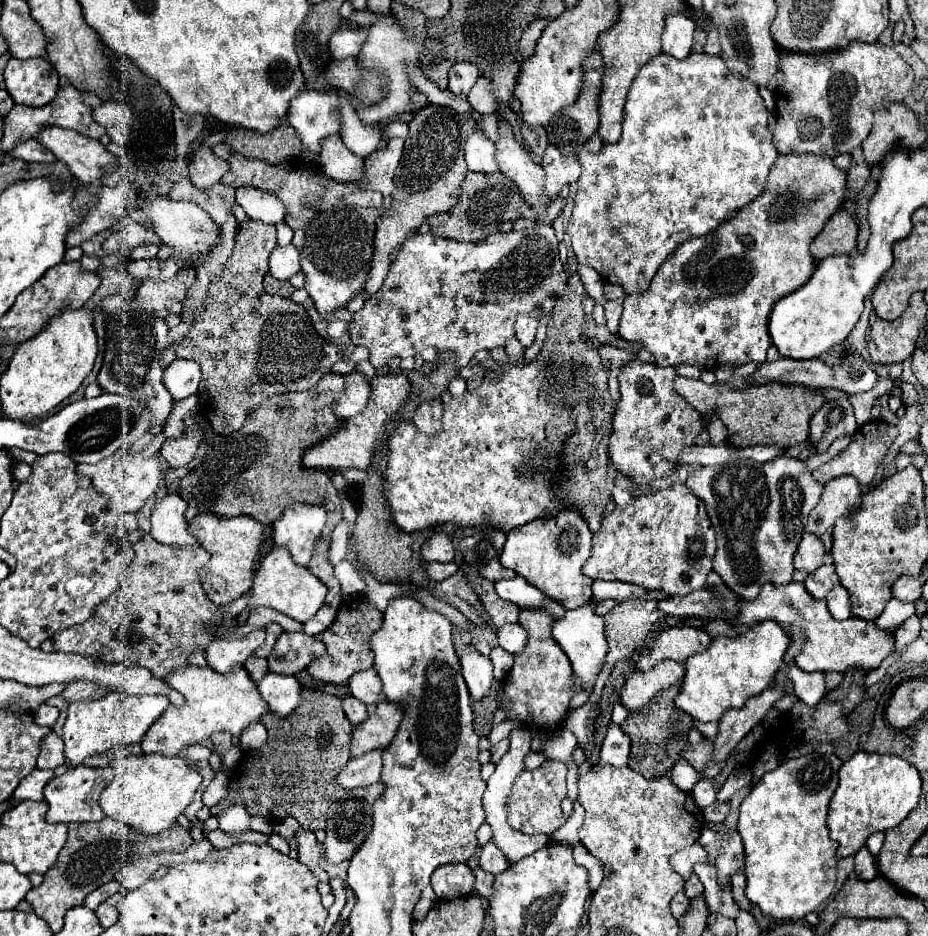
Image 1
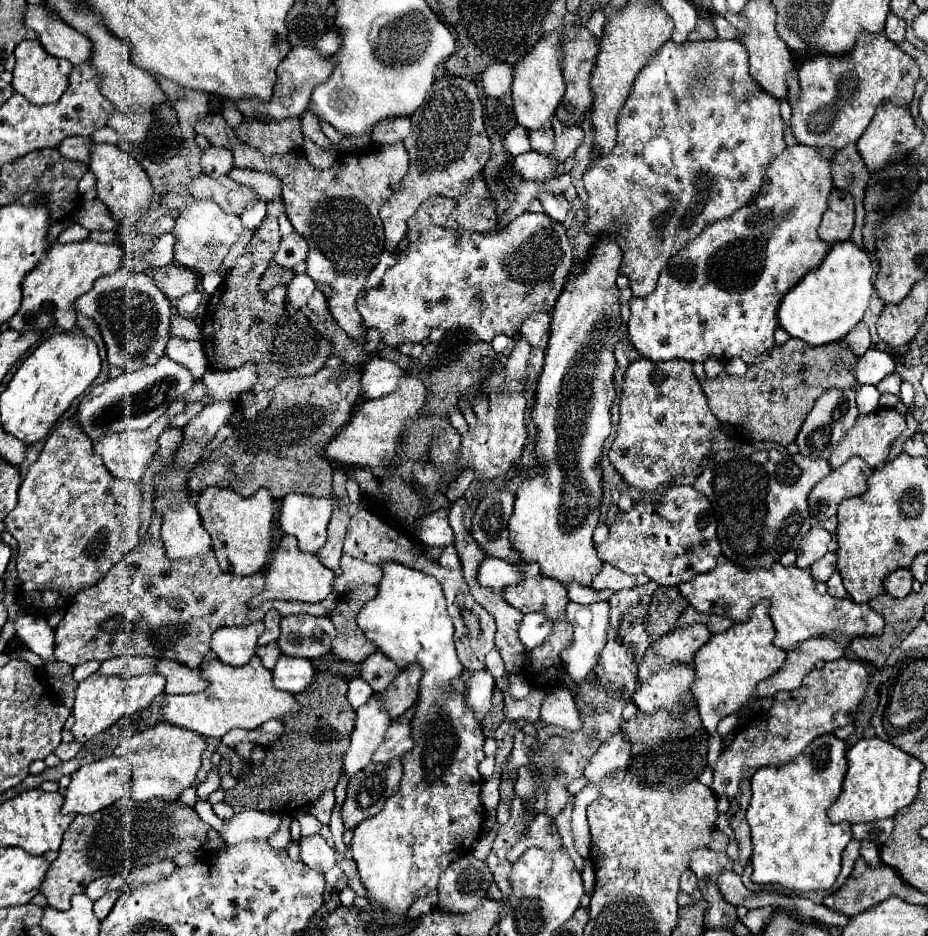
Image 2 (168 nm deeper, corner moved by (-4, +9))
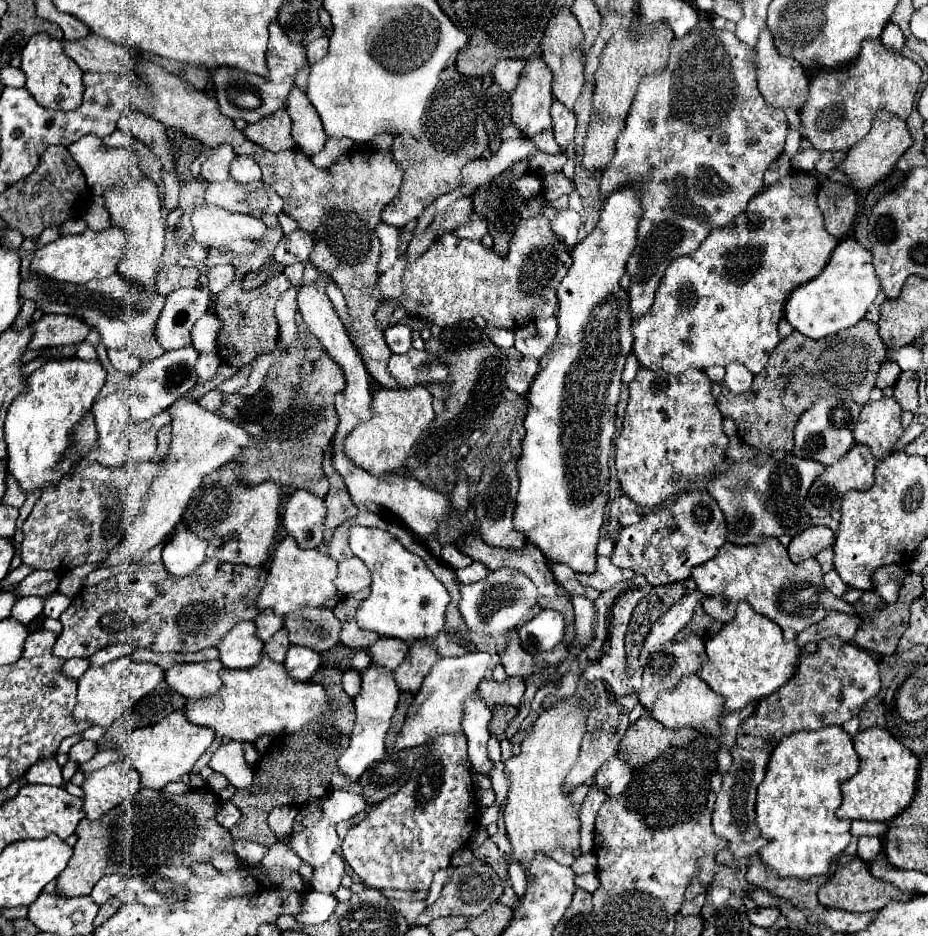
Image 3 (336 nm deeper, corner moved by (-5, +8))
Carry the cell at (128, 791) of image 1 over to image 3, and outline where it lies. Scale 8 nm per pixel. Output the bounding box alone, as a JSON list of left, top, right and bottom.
[122,709,214,789]

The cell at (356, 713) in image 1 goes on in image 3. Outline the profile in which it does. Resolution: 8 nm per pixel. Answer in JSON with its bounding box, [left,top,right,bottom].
[342,669,360,697]

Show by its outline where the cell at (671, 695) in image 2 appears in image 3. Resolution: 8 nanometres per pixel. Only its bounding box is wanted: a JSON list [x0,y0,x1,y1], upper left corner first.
[650,675,724,737]

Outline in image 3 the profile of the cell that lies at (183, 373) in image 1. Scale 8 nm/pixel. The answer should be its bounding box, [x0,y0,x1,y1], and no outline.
[156,289,210,349]

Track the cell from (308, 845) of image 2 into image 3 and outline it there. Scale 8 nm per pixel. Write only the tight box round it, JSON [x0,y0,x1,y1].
[312,855,344,893]

